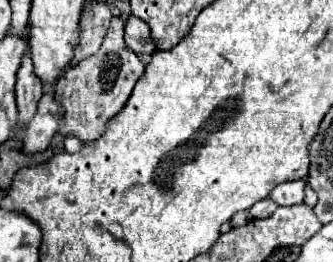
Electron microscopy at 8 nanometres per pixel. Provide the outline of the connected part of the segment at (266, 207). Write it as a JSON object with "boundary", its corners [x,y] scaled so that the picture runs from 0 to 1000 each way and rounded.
{"boundary":[[[799,756],[799,763],[769,771],[769,779],[751,794],[751,817],[757,817],[763,832],[799,832],[799,824],[811,824],[823,802],[829,802],[829,779],[823,779],[811,756]]]}

